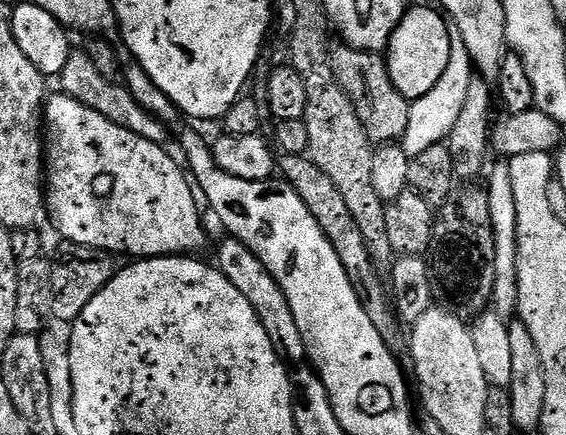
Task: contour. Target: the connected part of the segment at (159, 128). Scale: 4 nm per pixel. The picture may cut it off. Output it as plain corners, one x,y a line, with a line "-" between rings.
72,48
65,67
59,72
57,84
62,92
77,99
77,103
85,103
85,107
93,107
93,111
97,111
97,115
105,115
105,119
117,123
117,127
125,127
125,131
133,131
133,135
141,135
141,139
149,139
158,145
166,142
168,126
155,118
149,111
142,109
137,103
137,99
133,99
126,84
105,79
105,75
101,75
101,71
97,71
97,67
93,67
93,59
89,59
86,48

